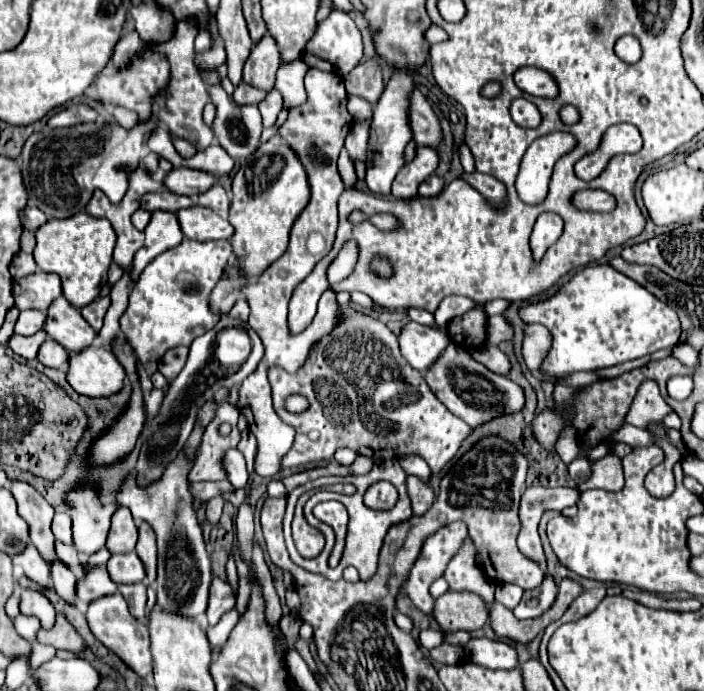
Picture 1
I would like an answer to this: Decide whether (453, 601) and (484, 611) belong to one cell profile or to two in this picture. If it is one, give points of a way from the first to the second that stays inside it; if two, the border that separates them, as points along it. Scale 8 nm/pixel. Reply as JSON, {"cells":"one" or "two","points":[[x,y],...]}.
{"cells":"one","points":[[465,610]]}

